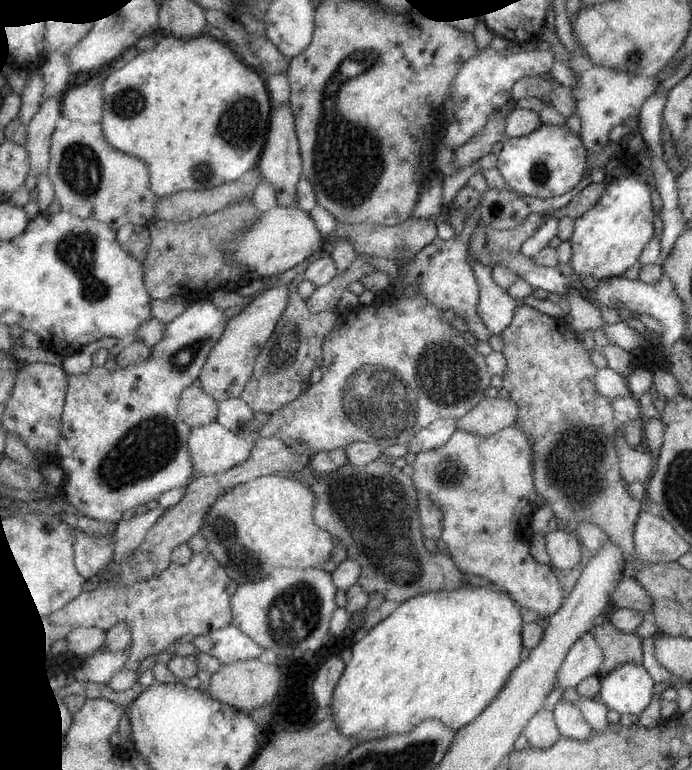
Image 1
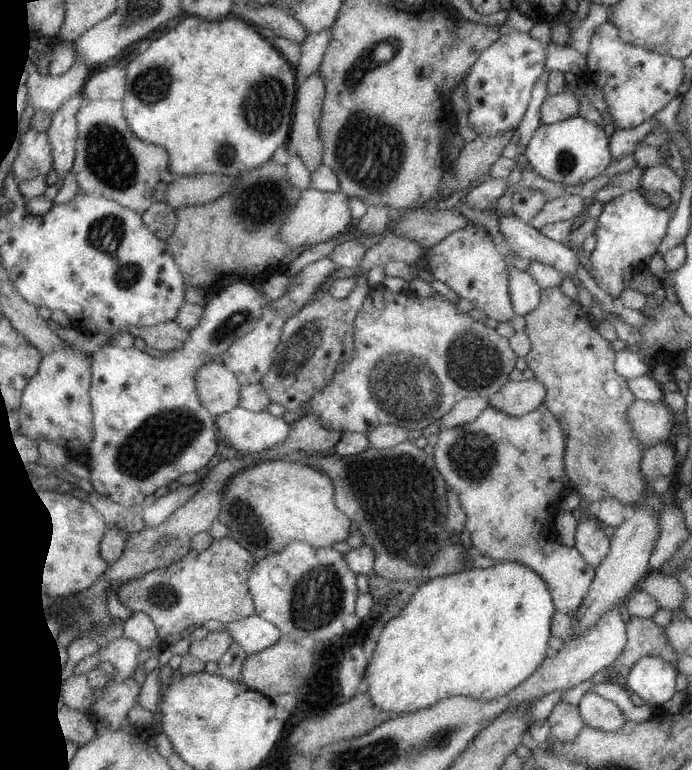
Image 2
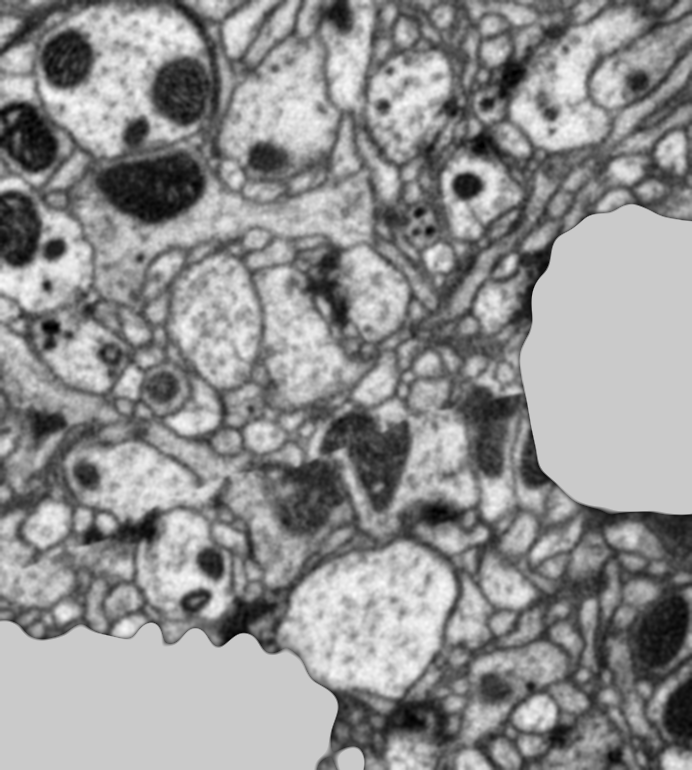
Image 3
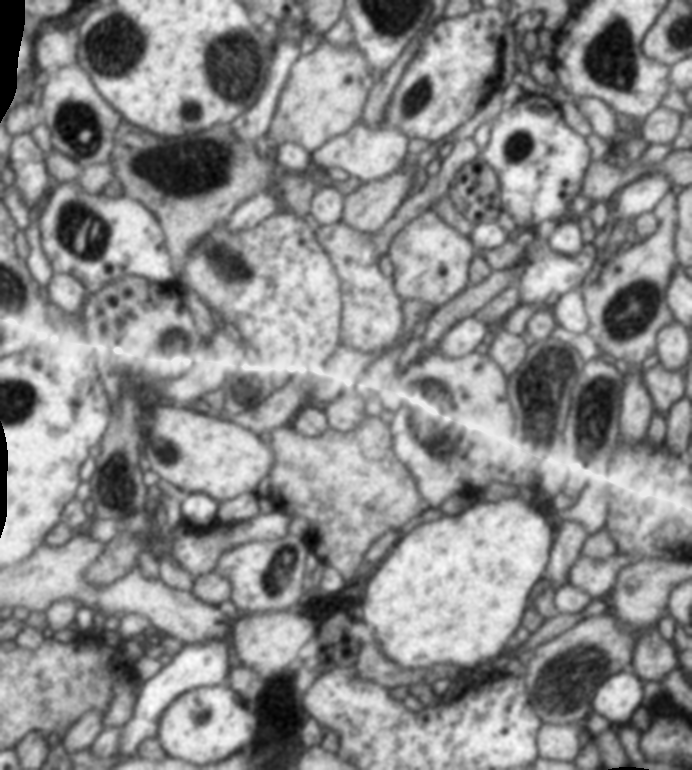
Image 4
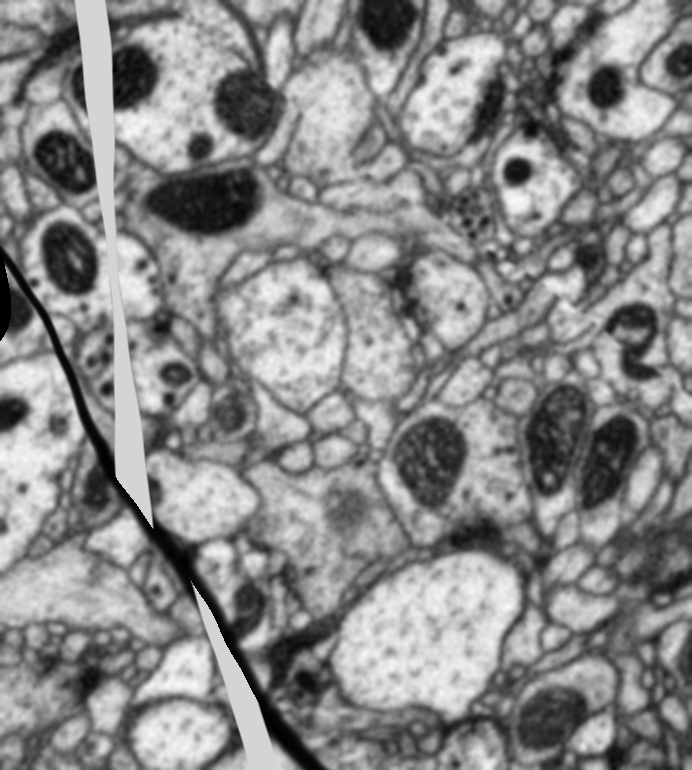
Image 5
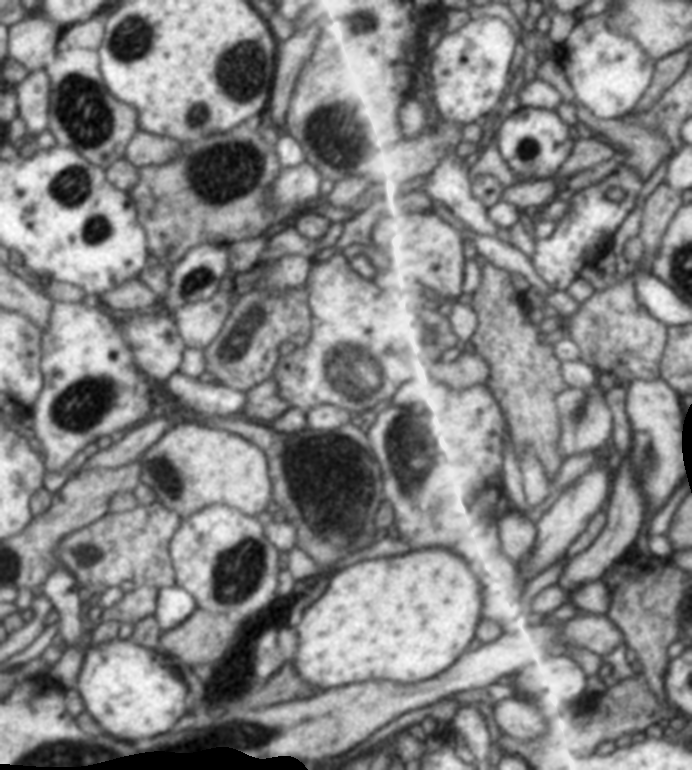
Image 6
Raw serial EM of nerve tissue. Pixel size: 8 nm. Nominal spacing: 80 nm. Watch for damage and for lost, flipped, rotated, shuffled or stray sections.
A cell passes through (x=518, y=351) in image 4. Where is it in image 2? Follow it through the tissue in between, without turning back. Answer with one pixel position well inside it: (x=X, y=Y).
(x=516, y=398)

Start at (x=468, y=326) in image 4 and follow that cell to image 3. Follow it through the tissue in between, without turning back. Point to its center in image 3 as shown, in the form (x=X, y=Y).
(x=381, y=383)

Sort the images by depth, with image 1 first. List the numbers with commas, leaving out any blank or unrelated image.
1, 2, 6, 3, 5, 4

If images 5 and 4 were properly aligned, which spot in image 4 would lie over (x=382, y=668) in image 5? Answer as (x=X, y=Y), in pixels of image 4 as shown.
(x=405, y=630)

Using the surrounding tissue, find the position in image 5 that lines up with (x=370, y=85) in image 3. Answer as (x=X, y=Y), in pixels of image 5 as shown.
(x=418, y=75)

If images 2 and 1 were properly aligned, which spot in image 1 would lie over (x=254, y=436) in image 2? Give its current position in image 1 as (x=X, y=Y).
(x=228, y=453)

